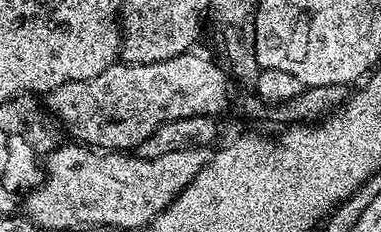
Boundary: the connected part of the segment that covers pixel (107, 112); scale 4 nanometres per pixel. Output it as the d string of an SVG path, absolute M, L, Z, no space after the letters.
M197 53L147 65L113 63L89 81L69 81L48 91L46 109L59 118L78 143L107 152L136 149L167 120L193 115L214 117L228 106L233 87L228 71Z

